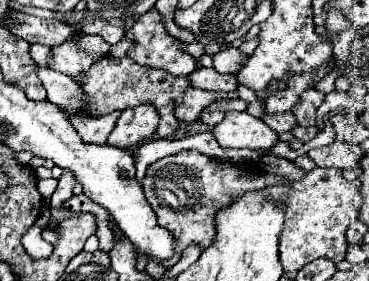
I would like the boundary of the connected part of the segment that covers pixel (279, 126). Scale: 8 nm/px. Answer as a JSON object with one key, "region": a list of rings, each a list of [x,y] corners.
{"region":[[[265,114],[263,120],[265,120],[275,132],[279,132],[279,134],[283,134],[283,132],[291,132],[291,130],[297,126],[297,120],[295,120],[293,114],[283,114],[283,116],[281,116],[281,114],[275,114],[275,116]]]}

